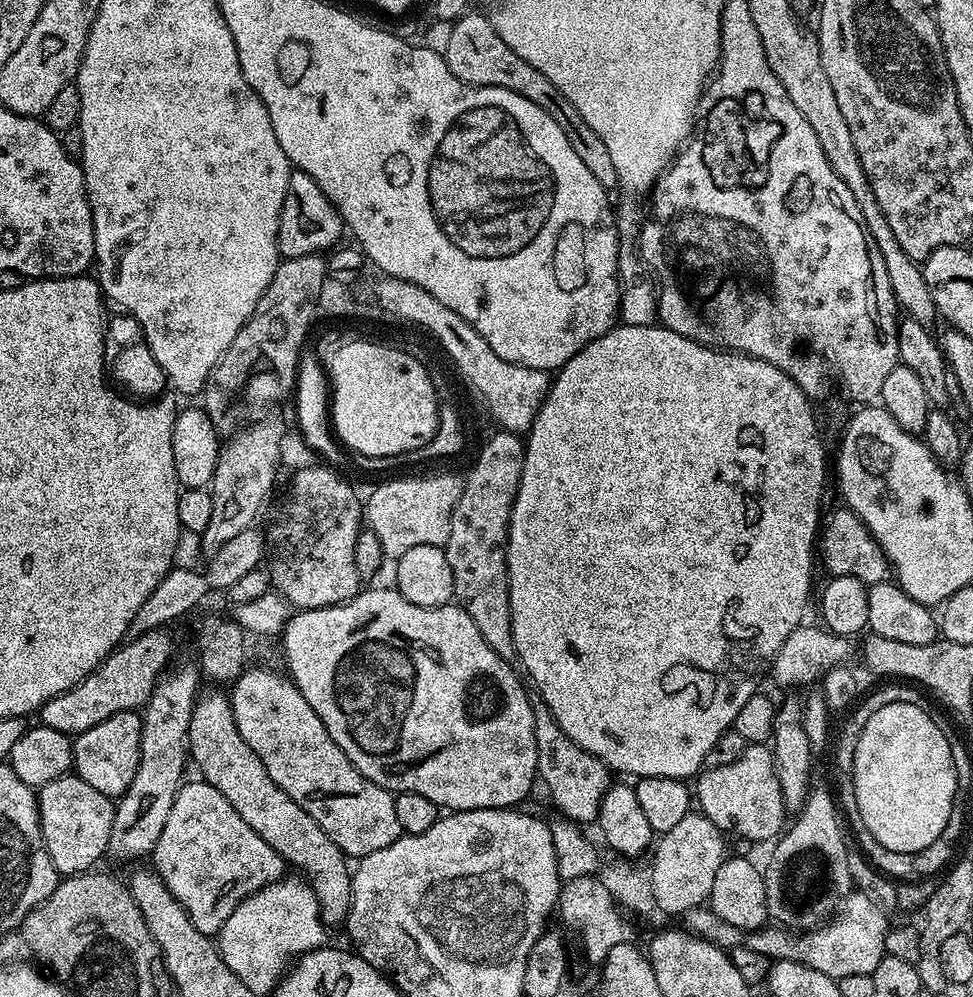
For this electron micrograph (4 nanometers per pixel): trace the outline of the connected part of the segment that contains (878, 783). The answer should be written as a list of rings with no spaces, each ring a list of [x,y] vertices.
[[[892,700],[874,715],[858,738],[852,763],[852,789],[858,802],[858,814],[862,814],[864,828],[874,834],[886,850],[895,852],[917,852],[926,850],[950,822],[951,812],[957,803],[957,772],[955,760],[951,757],[953,741],[932,721],[928,712],[919,708],[919,703]]]

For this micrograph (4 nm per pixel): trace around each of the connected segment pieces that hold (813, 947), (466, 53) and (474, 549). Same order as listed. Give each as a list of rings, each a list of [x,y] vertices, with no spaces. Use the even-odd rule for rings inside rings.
[[[852,890],[831,919],[819,927],[797,935],[797,940],[788,941],[789,933],[780,926],[765,926],[746,935],[740,928],[730,926],[730,922],[722,922],[722,918],[718,918],[718,914],[714,914],[708,906],[690,909],[683,917],[683,927],[692,935],[709,940],[725,950],[743,945],[750,950],[758,950],[758,954],[767,956],[769,961],[793,960],[814,970],[822,970],[822,974],[837,981],[846,978],[846,974],[871,976],[878,962],[886,954],[884,947],[890,931],[887,918],[889,917],[886,912],[874,902],[870,902],[866,894]]]
[[[469,10],[463,16],[459,16],[452,24],[450,42],[446,45],[446,50],[442,55],[446,66],[463,84],[498,86],[506,90],[514,90],[514,94],[522,94],[526,98],[530,98],[530,102],[542,106],[542,110],[546,110],[546,114],[550,114],[550,118],[554,118],[554,122],[558,122],[558,126],[562,126],[562,130],[566,130],[566,138],[570,138],[570,146],[574,146],[578,158],[582,158],[582,162],[586,162],[590,174],[594,174],[594,178],[598,178],[601,186],[606,190],[617,187],[614,162],[606,151],[606,142],[602,142],[602,138],[598,138],[598,134],[594,134],[594,130],[590,130],[590,126],[586,126],[582,114],[578,114],[578,110],[574,110],[574,106],[566,98],[566,94],[562,94],[562,90],[558,90],[558,86],[554,86],[554,82],[550,82],[550,78],[546,78],[546,74],[534,70],[534,66],[530,66],[530,62],[518,58],[518,54],[514,54],[514,50],[510,50],[510,46],[506,46],[506,42],[502,42],[502,38],[498,38],[491,19],[485,13],[483,16],[480,12]]]
[[[496,430],[485,442],[462,480],[460,497],[454,506],[450,538],[444,548],[454,574],[453,597],[462,610],[474,618],[474,626],[486,638],[486,646],[503,660],[516,660],[514,634],[510,626],[510,594],[508,593],[508,527],[514,498],[522,482],[525,441],[517,433]]]

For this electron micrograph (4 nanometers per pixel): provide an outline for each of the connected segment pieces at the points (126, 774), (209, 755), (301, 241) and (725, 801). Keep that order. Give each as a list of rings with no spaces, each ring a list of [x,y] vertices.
[[[139,711],[119,712],[106,718],[106,722],[98,722],[98,726],[79,733],[72,740],[75,775],[90,782],[90,786],[94,786],[98,794],[106,794],[109,798],[123,796],[130,782],[134,782],[134,774],[138,774],[143,725]]]
[[[210,684],[199,691],[188,731],[188,749],[191,761],[194,764],[196,762],[200,770],[201,779],[214,786],[230,802],[234,810],[237,810],[238,814],[245,819],[246,824],[279,856],[283,857],[287,865],[291,867],[294,865],[308,874],[306,878],[309,887],[314,890],[315,897],[318,898],[320,916],[325,925],[333,926],[332,924],[338,923],[341,925],[348,917],[349,904],[352,901],[352,872],[350,866],[348,868],[346,864],[348,863],[347,857],[334,840],[322,830],[322,826],[314,821],[314,818],[302,809],[302,806],[294,802],[271,778],[261,758],[242,738],[233,716],[231,699],[221,687]]]
[[[293,171],[286,202],[282,206],[276,239],[281,257],[298,258],[327,253],[341,243],[340,235],[345,235],[345,232],[346,225],[340,219],[340,211],[329,202],[318,182],[314,182],[314,178],[305,172]]]
[[[748,744],[736,761],[727,766],[705,767],[695,777],[694,800],[701,804],[702,815],[710,818],[721,832],[736,832],[737,837],[753,842],[772,842],[781,835],[786,824],[786,809],[772,753],[773,749],[768,744]]]

